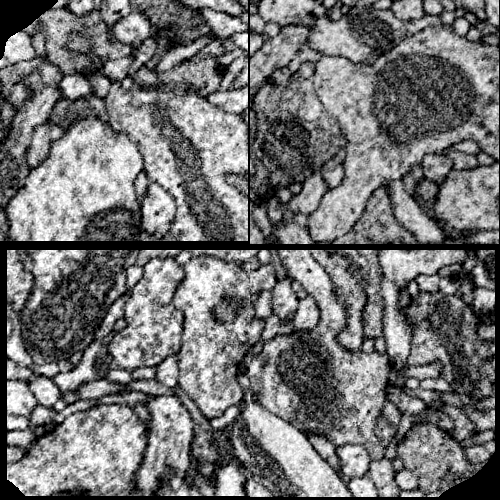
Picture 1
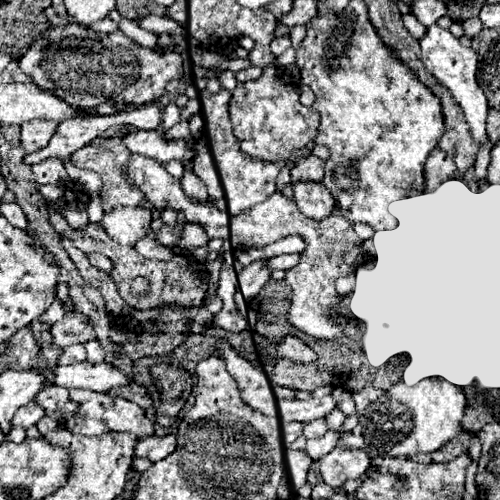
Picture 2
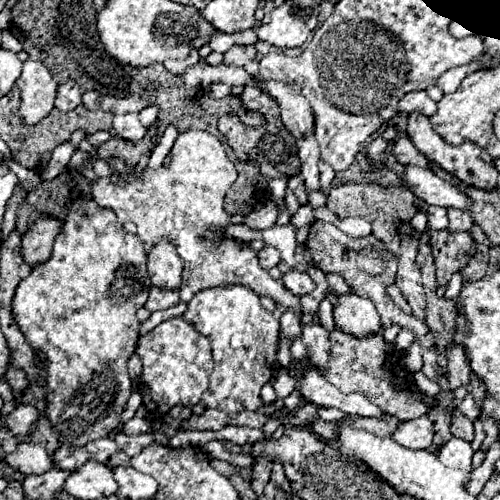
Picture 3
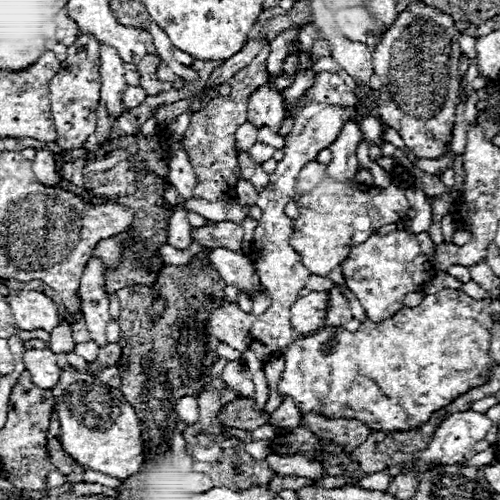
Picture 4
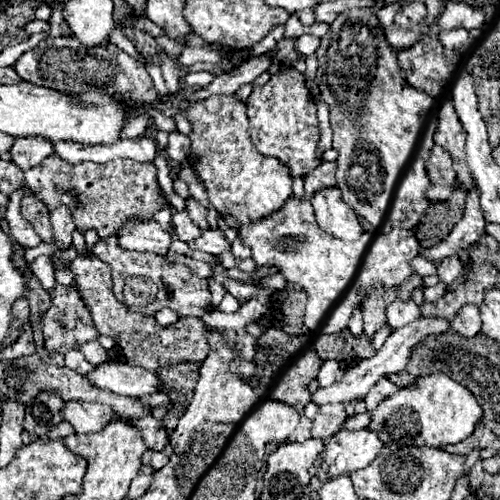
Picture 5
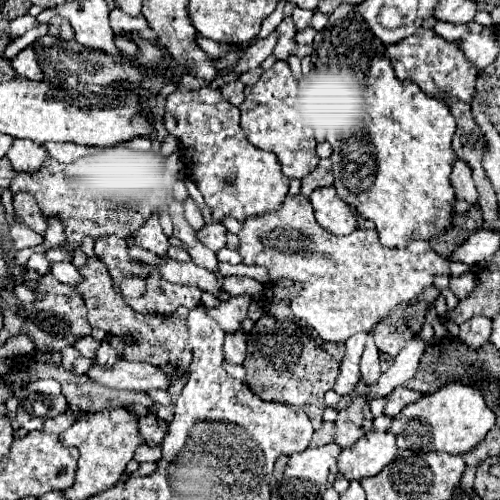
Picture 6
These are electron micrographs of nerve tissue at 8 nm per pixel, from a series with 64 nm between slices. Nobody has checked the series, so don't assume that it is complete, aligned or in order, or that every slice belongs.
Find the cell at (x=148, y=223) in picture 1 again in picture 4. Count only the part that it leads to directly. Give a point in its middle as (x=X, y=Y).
(x=309, y=314)

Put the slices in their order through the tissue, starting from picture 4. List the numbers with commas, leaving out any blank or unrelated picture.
4, 2, 3, 5, 6, 1

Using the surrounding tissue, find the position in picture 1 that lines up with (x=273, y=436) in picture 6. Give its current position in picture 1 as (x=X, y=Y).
(x=354, y=89)

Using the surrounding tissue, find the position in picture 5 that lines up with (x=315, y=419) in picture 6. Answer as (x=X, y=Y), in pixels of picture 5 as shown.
(x=302, y=410)

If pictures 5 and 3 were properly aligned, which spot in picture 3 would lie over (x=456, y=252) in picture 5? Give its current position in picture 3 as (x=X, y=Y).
(x=51, y=159)

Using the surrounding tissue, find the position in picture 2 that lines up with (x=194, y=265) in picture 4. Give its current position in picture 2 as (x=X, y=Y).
(x=255, y=308)

